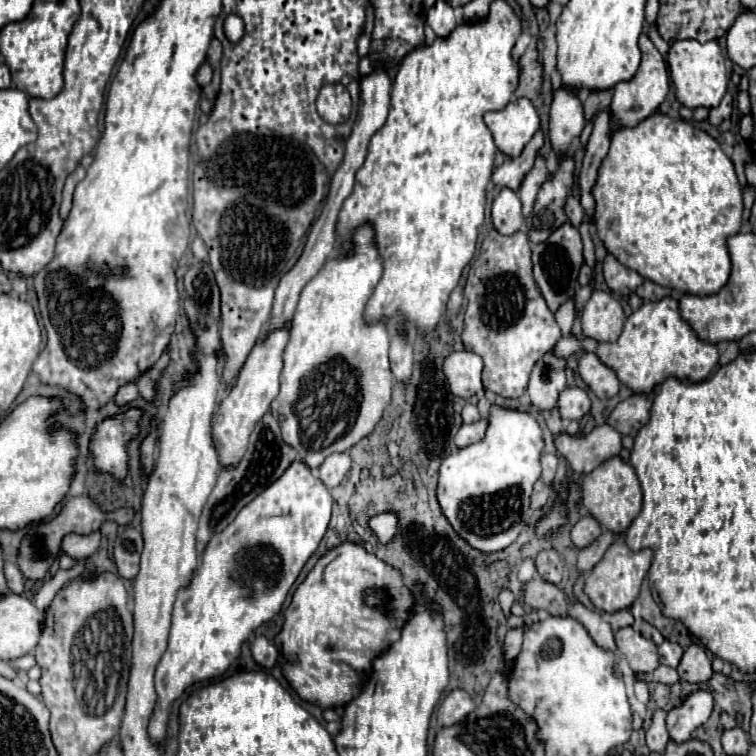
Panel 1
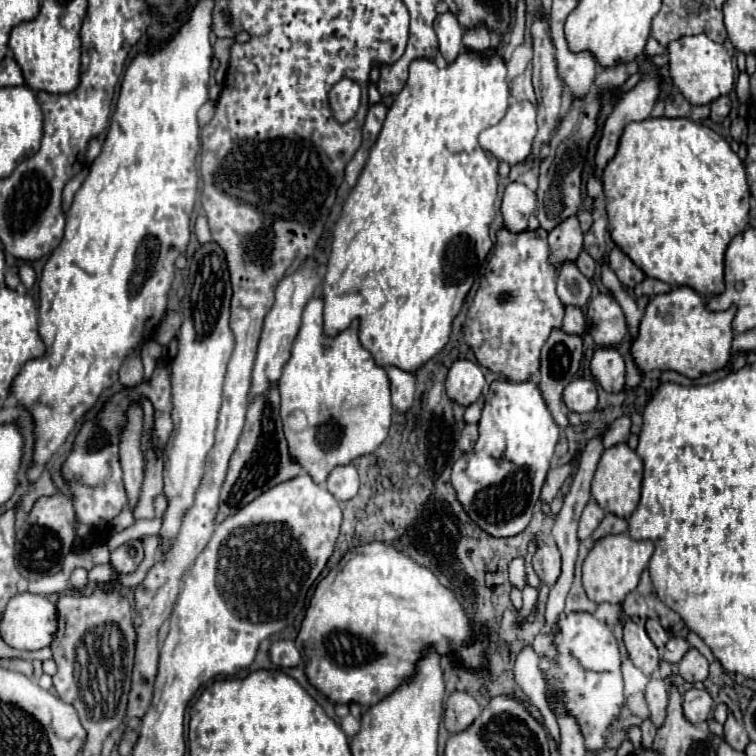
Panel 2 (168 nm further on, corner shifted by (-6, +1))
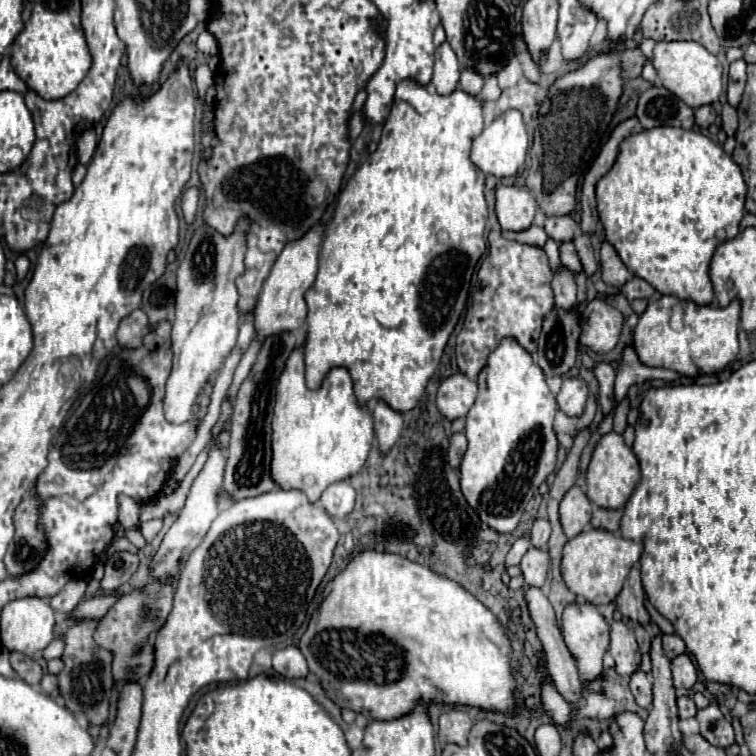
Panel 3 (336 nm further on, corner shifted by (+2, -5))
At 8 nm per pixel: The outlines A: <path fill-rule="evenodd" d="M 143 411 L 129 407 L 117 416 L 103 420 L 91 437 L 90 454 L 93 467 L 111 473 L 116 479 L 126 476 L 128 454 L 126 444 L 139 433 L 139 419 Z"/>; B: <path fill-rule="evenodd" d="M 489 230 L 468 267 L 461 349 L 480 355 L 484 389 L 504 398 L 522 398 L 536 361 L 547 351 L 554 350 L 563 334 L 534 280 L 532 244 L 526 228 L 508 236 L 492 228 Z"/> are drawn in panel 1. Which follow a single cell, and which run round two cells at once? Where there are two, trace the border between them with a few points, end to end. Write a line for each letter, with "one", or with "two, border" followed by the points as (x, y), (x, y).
A: one
B: one

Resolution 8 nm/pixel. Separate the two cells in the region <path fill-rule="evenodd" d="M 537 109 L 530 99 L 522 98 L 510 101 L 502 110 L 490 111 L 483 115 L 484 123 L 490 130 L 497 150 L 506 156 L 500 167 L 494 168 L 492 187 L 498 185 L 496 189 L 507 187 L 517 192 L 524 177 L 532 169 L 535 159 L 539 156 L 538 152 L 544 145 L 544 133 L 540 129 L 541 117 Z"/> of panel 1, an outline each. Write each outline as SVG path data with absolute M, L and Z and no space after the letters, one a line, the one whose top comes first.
M522 98L510 101L502 110L483 115L497 150L507 157L522 154L524 146L540 130L541 117L537 109L530 99Z
M540 129L532 136L527 145L524 146L520 156L506 156L500 167L494 168L491 177L492 187L498 185L496 189L507 187L517 192L524 177L532 169L535 159L539 156L538 152L542 149L543 145L544 133Z

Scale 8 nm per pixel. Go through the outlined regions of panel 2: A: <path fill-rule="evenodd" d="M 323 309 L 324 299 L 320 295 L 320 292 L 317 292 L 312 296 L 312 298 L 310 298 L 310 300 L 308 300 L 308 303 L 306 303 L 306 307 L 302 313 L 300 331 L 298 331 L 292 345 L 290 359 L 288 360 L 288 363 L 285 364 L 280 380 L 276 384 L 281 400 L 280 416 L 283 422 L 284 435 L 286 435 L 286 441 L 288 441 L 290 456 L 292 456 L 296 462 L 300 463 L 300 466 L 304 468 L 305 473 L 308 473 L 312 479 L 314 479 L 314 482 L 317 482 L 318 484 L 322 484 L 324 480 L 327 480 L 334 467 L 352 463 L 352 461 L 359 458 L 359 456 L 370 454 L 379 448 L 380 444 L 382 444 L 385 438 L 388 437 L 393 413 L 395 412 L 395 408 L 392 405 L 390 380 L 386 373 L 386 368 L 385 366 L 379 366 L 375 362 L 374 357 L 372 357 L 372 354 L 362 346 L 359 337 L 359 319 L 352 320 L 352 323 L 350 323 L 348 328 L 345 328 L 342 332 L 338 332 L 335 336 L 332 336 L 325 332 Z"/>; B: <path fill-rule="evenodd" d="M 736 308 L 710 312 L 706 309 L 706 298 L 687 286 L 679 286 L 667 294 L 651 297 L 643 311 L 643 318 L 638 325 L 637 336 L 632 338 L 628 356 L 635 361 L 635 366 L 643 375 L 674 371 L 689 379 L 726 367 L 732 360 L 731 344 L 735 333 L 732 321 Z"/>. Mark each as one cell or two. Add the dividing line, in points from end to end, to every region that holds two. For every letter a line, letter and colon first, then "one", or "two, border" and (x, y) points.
A: one
B: one

